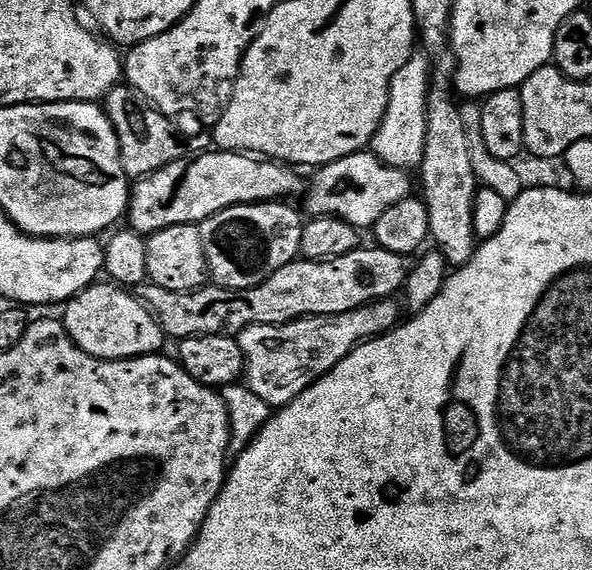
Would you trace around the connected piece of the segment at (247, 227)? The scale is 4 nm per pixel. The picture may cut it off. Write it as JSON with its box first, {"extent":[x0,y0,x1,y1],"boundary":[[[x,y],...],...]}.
{"extent":[197,201,304,291],"boundary":[[[286,201],[272,203],[245,203],[224,209],[212,217],[208,217],[203,223],[197,224],[200,233],[200,241],[204,247],[206,269],[209,278],[215,287],[226,287],[230,291],[243,291],[260,285],[272,273],[284,269],[284,265],[295,262],[302,254],[300,237],[302,236],[302,224],[304,215],[297,211]]]}

